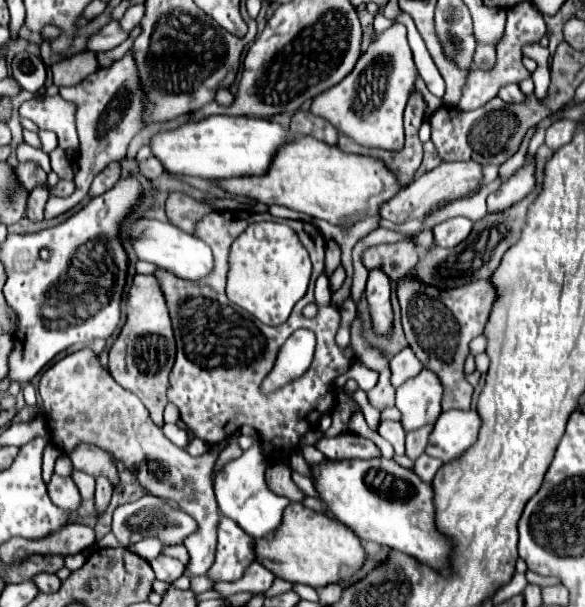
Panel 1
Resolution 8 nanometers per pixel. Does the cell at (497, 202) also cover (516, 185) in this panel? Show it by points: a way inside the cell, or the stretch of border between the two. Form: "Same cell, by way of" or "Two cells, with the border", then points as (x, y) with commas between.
Same cell, by way of (507, 195)

